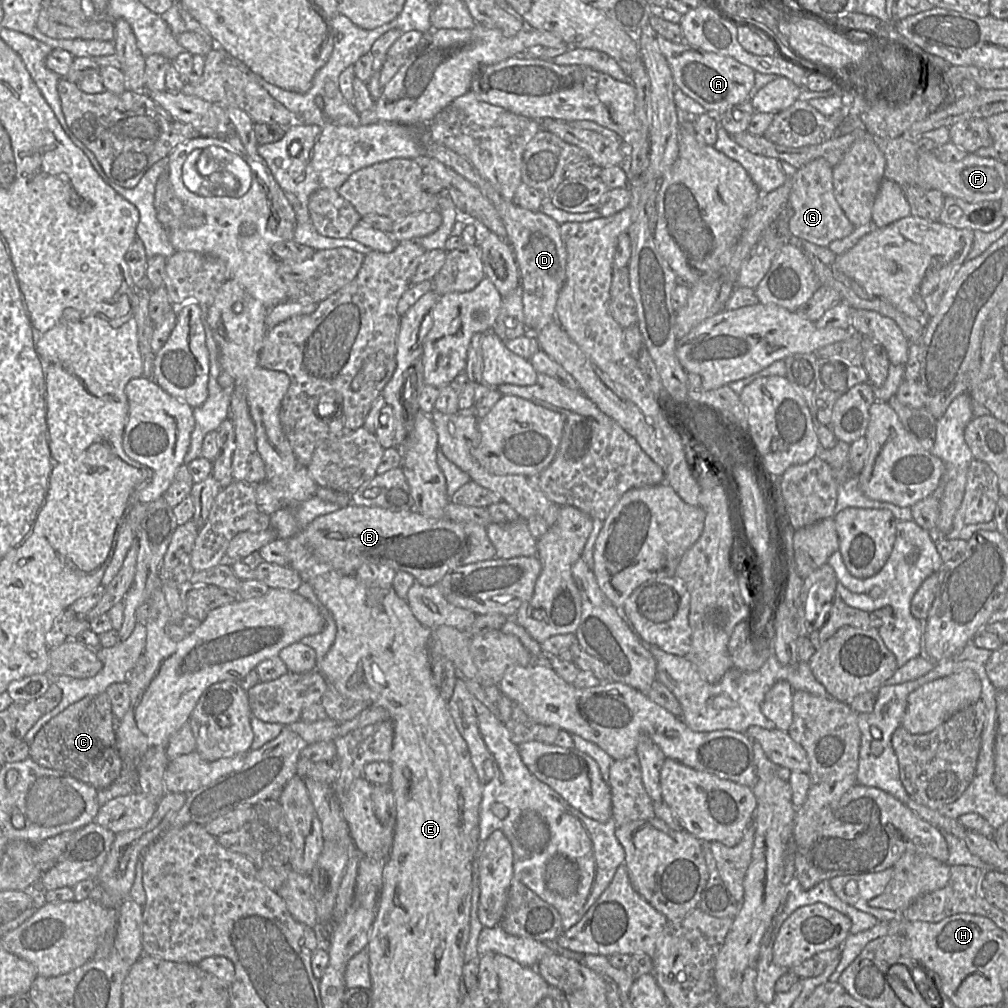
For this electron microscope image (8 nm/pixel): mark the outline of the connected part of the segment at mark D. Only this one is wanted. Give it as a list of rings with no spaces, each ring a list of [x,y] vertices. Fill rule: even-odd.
[[[431,141],[427,146],[427,155],[477,186],[496,208],[507,231],[506,241],[513,250],[520,271],[525,334],[540,331],[555,320],[556,303],[566,280],[567,251],[561,239],[560,224],[541,210],[530,211],[503,198],[470,161],[454,151]]]

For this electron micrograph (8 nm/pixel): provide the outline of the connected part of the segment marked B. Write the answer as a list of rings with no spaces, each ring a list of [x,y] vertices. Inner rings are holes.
[[[352,503],[315,518],[294,536],[275,539],[258,551],[265,562],[288,566],[302,577],[322,575],[332,570],[343,575],[355,575],[363,564],[374,563],[388,566],[395,571],[405,571],[426,587],[438,584],[448,572],[457,567],[491,560],[496,556],[496,549],[488,537],[487,527],[474,523],[457,522],[447,517],[428,518],[414,510],[394,512],[385,508]]]

